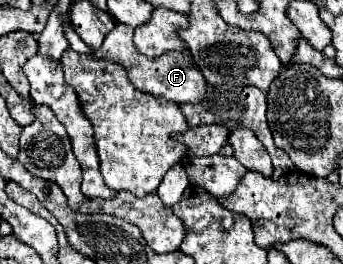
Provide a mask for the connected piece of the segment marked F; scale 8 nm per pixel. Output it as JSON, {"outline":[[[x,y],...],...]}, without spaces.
{"outline":[[[115,24],[115,28],[107,34],[103,46],[97,52],[89,54],[89,56],[121,64],[127,70],[131,84],[141,92],[161,96],[161,98],[167,98],[167,100],[177,102],[177,104],[181,104],[181,102],[183,104],[185,102],[199,102],[205,96],[205,78],[199,72],[199,68],[195,66],[191,54],[167,52],[163,56],[157,56],[157,58],[149,60],[147,56],[143,56],[135,50],[135,46],[133,46],[133,28],[127,28],[127,24]]]}

